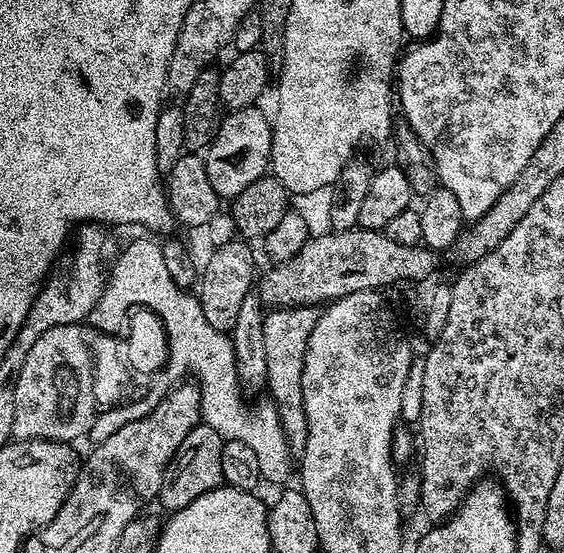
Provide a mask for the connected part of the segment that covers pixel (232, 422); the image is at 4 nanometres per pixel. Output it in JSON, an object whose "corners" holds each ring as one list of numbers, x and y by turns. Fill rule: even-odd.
{"corners":[[143,237,147,238,133,239,120,252,115,267,113,262,107,286,103,290,103,302,119,302,120,308,127,311,155,306,155,310,165,315,168,322,171,322,171,346,174,351,170,377,179,384,186,379,183,377,187,373,196,374,201,392,201,418,205,425,216,430,224,440,241,441,253,448,264,483,285,481,287,473,293,470,293,455,274,401,259,402,252,410,243,406,245,394,239,384,230,337,224,331,213,328,209,320,205,320,205,312,201,312,201,304,194,293,173,284,173,276,169,276,161,256,160,243,151,239,154,237]]}

